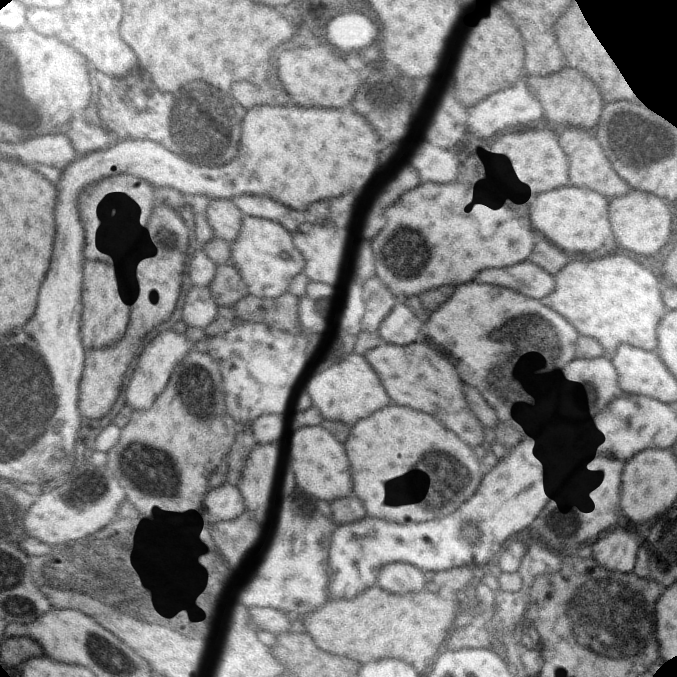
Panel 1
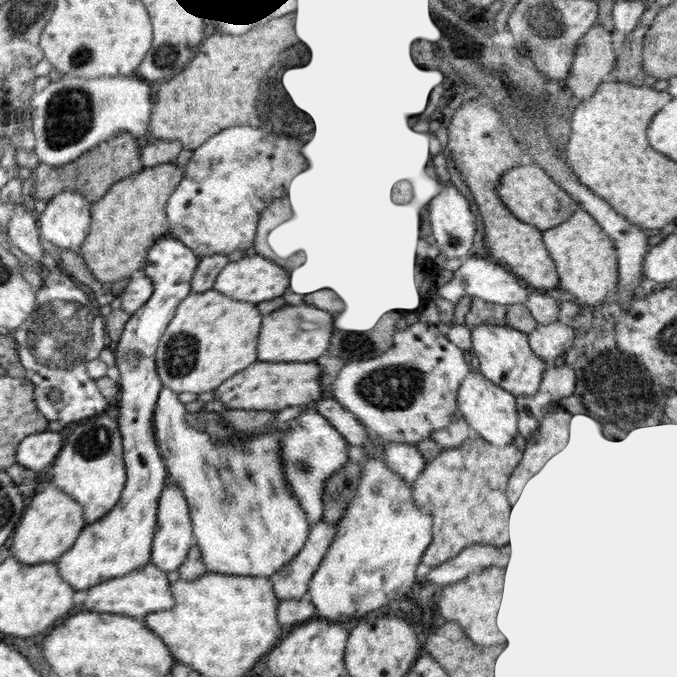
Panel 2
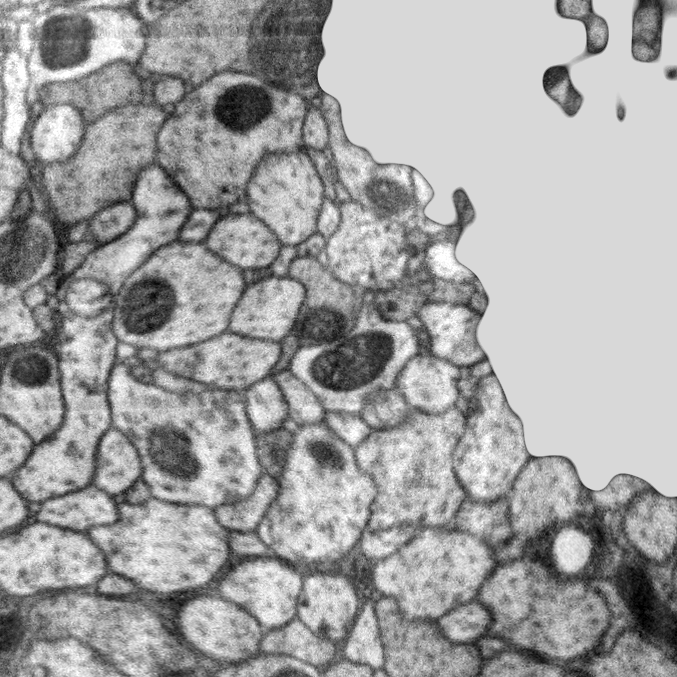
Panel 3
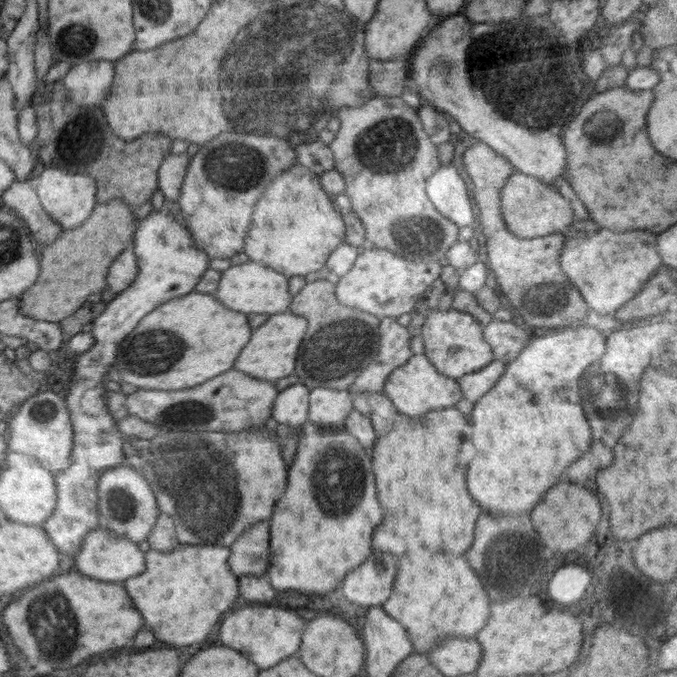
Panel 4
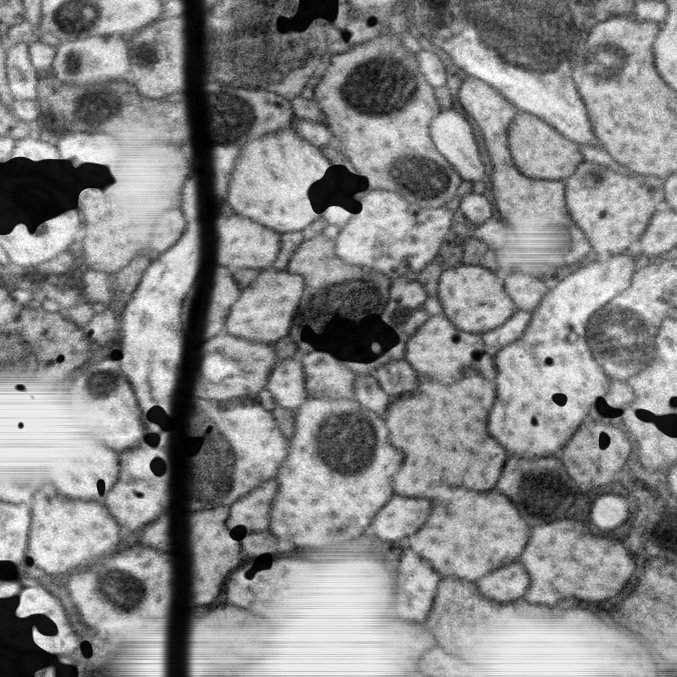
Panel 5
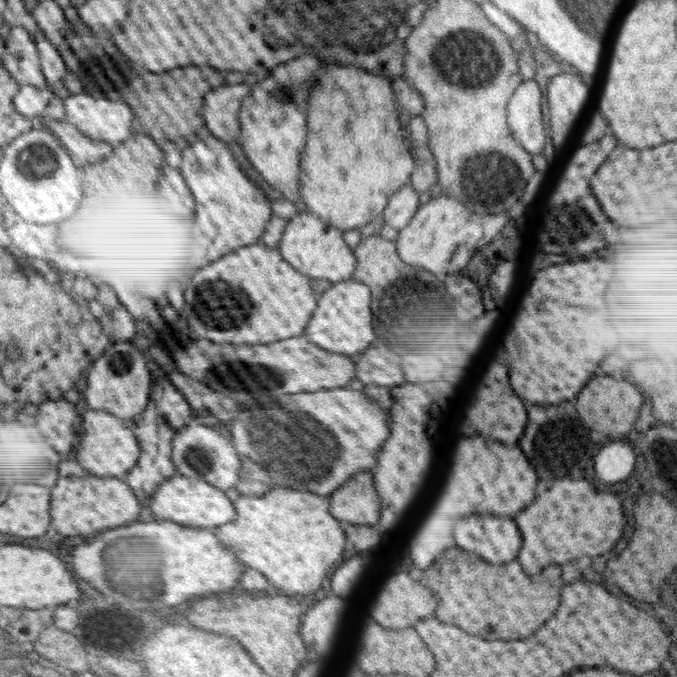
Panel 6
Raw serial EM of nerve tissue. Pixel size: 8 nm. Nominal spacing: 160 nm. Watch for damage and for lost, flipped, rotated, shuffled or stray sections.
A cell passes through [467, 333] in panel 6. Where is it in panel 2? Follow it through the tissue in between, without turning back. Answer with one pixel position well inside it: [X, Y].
[493, 412]

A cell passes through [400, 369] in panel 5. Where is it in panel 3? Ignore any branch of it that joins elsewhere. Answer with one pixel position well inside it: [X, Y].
[386, 409]

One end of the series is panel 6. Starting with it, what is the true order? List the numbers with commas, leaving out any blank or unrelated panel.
6, 4, 5, 1, 3, 2

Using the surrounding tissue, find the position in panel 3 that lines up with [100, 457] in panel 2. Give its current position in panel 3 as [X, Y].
[40, 394]

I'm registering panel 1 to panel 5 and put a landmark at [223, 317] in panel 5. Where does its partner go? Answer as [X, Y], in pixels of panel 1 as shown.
[384, 415]

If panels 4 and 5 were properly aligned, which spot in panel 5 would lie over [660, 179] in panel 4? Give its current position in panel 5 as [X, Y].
[671, 114]

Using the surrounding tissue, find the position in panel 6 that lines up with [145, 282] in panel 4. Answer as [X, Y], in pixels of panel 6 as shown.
[205, 222]

